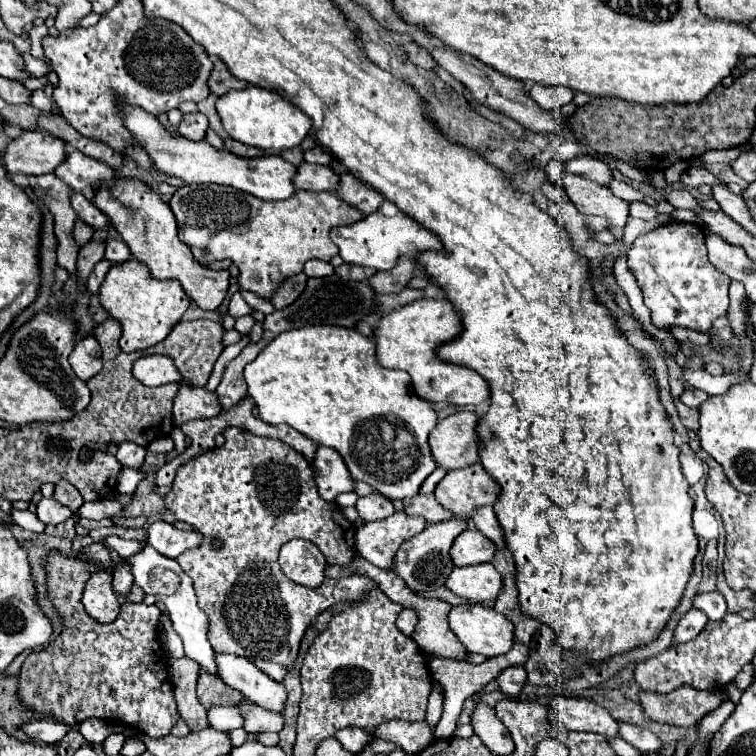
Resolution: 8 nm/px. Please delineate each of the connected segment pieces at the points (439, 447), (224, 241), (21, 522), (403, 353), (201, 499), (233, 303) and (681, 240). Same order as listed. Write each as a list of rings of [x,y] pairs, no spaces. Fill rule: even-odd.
[[[473,411],[453,413],[437,423],[429,435],[429,447],[437,467],[451,471],[479,463],[479,441],[475,435],[477,423],[479,417]]]
[[[215,183],[213,185],[183,185],[173,193],[169,205],[177,219],[179,239],[193,251],[193,257],[203,267],[209,267],[213,261],[231,259],[233,265],[237,265],[239,269],[239,277],[237,277],[239,287],[253,291],[265,299],[271,299],[271,293],[287,277],[301,273],[305,261],[309,259],[329,261],[333,255],[337,255],[337,245],[333,245],[329,239],[329,229],[333,225],[351,225],[363,217],[357,209],[337,199],[335,193],[331,191],[321,191],[321,193],[297,191],[285,201],[263,201],[253,195],[239,193],[237,189],[215,185]]]
[[[13,509],[11,519],[13,519],[13,523],[17,523],[25,531],[33,531],[33,533],[43,533],[45,531],[45,525],[41,521],[37,521],[35,513],[31,513],[31,511],[17,511],[17,509]]]
[[[417,299],[383,315],[375,325],[373,341],[377,345],[377,361],[383,367],[407,371],[411,375],[415,395],[429,403],[445,401],[449,405],[461,407],[479,405],[489,399],[487,381],[475,371],[445,363],[435,355],[435,347],[439,343],[451,341],[459,331],[459,317],[447,299]]]
[[[229,427],[223,435],[225,445],[221,449],[211,449],[211,453],[203,453],[201,457],[195,457],[177,469],[173,489],[165,497],[167,509],[171,513],[163,515],[163,521],[185,521],[203,533],[201,547],[179,555],[177,561],[193,579],[199,607],[209,617],[209,639],[213,649],[247,657],[273,681],[281,683],[297,659],[307,625],[325,609],[331,609],[339,603],[355,603],[359,597],[371,593],[377,587],[365,575],[347,575],[339,580],[326,578],[317,588],[297,585],[287,579],[277,561],[281,545],[293,537],[307,539],[321,549],[329,565],[349,567],[349,563],[353,563],[357,557],[355,525],[345,521],[337,503],[323,501],[319,497],[317,485],[313,481],[313,469],[301,453],[277,439],[243,433],[243,429]],[[213,541],[221,541],[221,547],[213,547]]]
[[[236,292],[230,299],[228,312],[231,316],[237,318],[243,315],[253,315],[257,321],[263,321],[263,313],[252,309],[243,299],[239,292]]]
[[[671,221],[639,235],[627,251],[627,263],[643,291],[645,305],[657,329],[685,327],[713,337],[713,319],[727,315],[729,277],[707,261],[705,231],[699,225]]]

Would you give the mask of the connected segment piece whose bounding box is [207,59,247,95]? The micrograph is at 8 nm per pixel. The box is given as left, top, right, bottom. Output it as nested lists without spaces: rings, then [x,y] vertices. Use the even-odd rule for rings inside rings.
[[[213,59],[213,71],[211,71],[211,77],[207,83],[209,83],[211,93],[215,93],[215,95],[223,95],[231,89],[245,89],[247,87],[245,81],[239,81],[229,73],[227,65],[223,65],[221,59]]]

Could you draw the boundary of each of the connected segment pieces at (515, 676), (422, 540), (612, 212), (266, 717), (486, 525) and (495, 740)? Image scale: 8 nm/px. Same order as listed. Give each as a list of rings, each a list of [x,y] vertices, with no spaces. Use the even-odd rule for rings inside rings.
[[[509,667],[497,677],[497,681],[507,697],[517,697],[527,681],[527,673],[523,667]]]
[[[449,519],[443,523],[435,523],[435,525],[427,525],[419,535],[415,535],[413,539],[405,541],[399,551],[395,553],[395,561],[393,561],[393,573],[397,577],[401,577],[405,581],[405,585],[413,591],[413,593],[425,593],[431,589],[437,589],[441,585],[445,585],[447,575],[453,569],[453,561],[449,557],[449,549],[455,541],[455,537],[459,533],[463,533],[467,529],[467,523],[461,519]]]
[[[563,173],[561,185],[565,187],[569,199],[577,205],[577,209],[585,215],[599,215],[611,221],[611,233],[621,239],[623,227],[629,217],[629,203],[615,197],[607,187],[597,185],[595,181],[587,181],[583,177],[575,177],[573,173]]]
[[[247,699],[239,701],[235,705],[243,713],[243,729],[247,733],[265,733],[265,731],[281,731],[283,727],[283,717],[279,713],[271,713],[269,709],[263,709]]]
[[[493,507],[477,509],[475,517],[473,517],[473,523],[483,535],[487,535],[497,545],[499,551],[505,549],[505,535],[503,535],[503,529],[501,529],[501,525],[499,525],[495,513],[493,513]]]
[[[483,701],[475,705],[475,711],[471,715],[471,725],[475,729],[475,735],[495,753],[495,755],[509,755],[515,745],[511,739],[511,733],[507,727],[499,721],[493,707],[485,705]]]

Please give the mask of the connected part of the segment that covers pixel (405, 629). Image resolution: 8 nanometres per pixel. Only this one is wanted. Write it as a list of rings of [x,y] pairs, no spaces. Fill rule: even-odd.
[[[403,609],[403,611],[401,611],[401,615],[397,617],[397,629],[399,629],[403,635],[411,637],[411,633],[413,633],[413,629],[415,629],[417,621],[419,621],[419,617],[415,615],[415,611],[413,611],[413,609]]]

